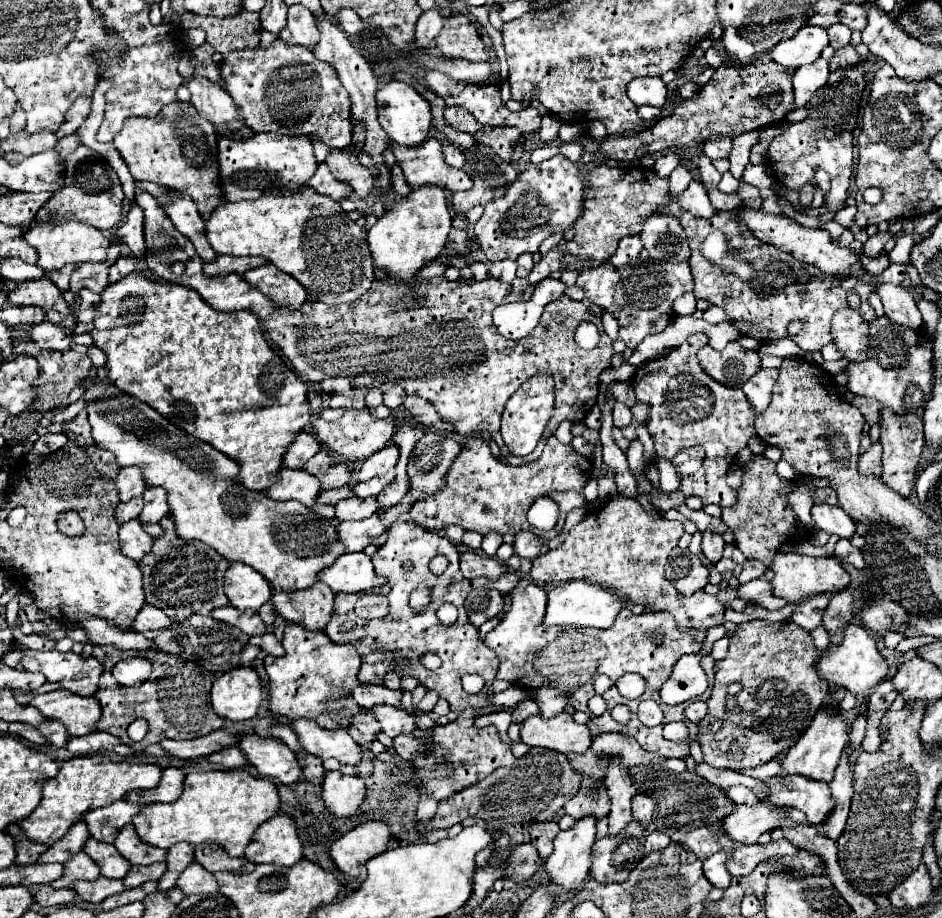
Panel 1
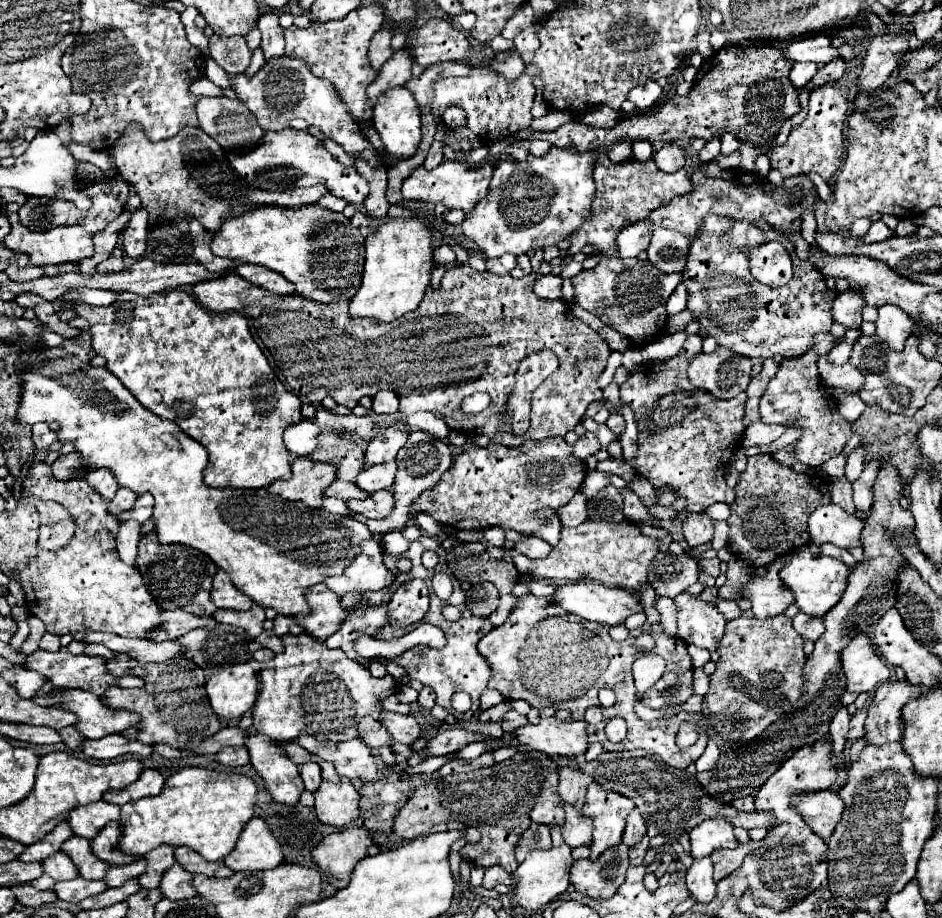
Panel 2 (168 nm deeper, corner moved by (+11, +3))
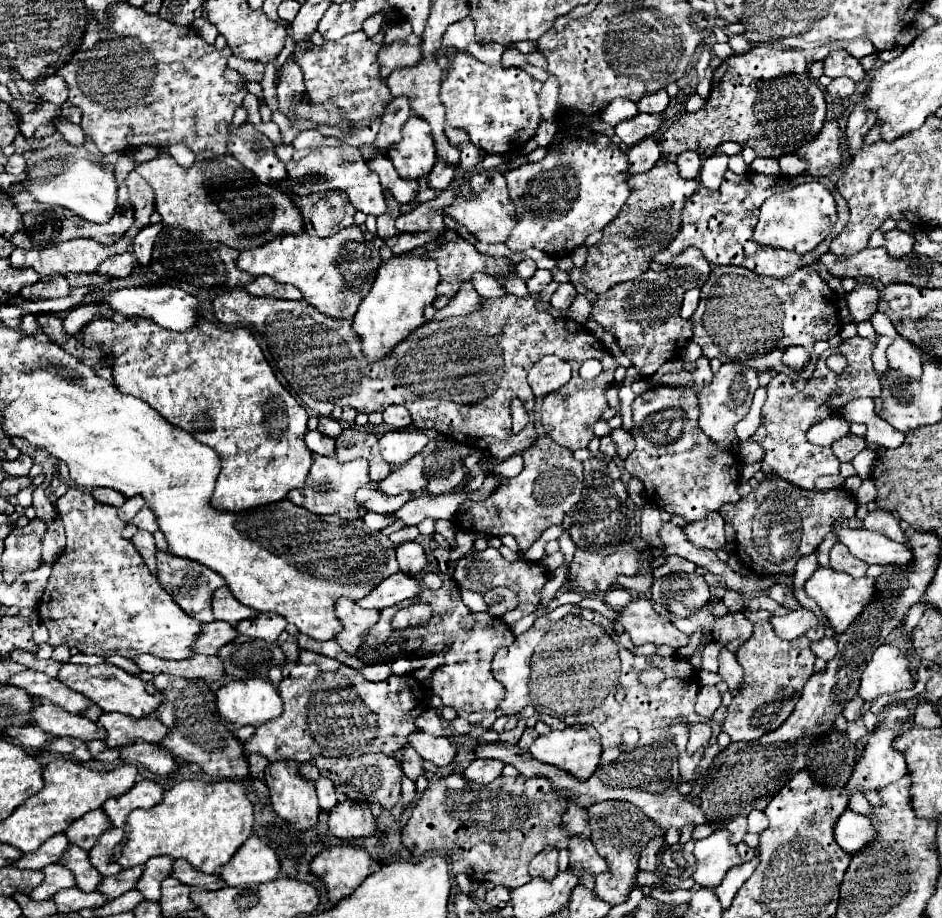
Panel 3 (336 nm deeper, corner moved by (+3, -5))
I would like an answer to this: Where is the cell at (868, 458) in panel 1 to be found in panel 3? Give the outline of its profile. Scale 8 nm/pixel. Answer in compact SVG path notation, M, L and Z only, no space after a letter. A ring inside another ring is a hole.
M883 509L869 511L865 521L863 521L863 527L871 529L871 531L879 531L879 533L887 535L889 539L897 541L897 543L905 543L907 541L903 529L899 527L899 521L893 517L891 511L883 511Z

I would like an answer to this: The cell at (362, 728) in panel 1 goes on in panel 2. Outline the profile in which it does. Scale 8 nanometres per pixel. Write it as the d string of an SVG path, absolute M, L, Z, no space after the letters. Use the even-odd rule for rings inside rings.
M365 717L359 723L359 737L369 743L369 747L381 747L381 745L393 745L391 733L373 717Z

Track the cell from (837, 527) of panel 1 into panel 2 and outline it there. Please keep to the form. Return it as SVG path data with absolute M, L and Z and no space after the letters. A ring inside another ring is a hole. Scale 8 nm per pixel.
M825 505L817 507L809 515L809 533L815 545L833 543L843 549L859 547L861 545L861 531L865 527L865 517L849 515L839 505Z

